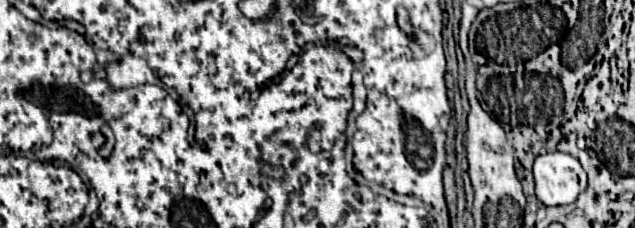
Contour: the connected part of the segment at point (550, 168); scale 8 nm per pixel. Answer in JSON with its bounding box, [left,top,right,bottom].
[532,152,588,206]

